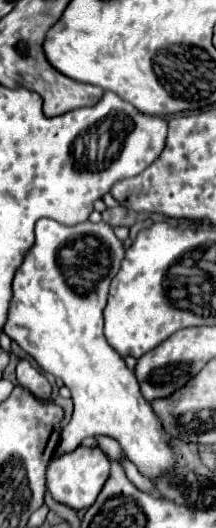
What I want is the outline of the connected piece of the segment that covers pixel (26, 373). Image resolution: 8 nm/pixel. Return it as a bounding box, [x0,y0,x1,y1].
[16,360,50,398]

